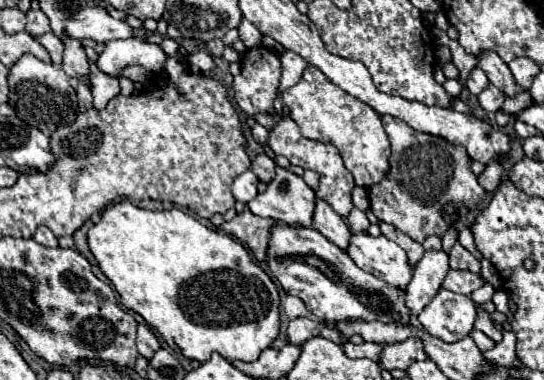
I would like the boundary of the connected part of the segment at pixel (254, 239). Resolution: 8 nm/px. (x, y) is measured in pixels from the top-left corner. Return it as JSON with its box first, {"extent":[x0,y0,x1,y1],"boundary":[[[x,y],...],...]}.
{"extent":[221,210,289,262],"boundary":[[[243,210],[233,220],[223,222],[221,230],[239,238],[253,252],[255,260],[263,262],[267,258],[267,242],[271,236],[271,226],[289,226],[289,224],[283,224],[273,218],[259,218],[249,210]]]}

